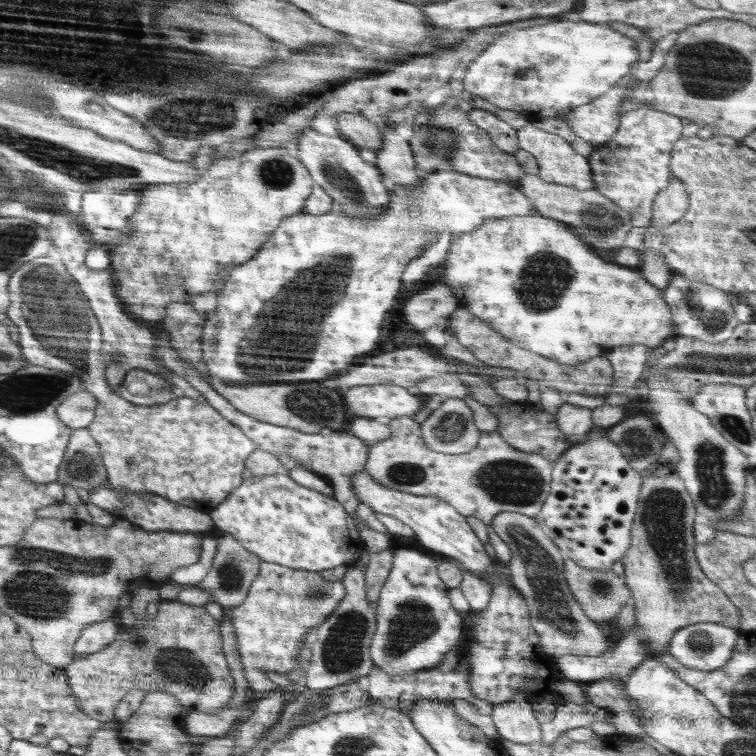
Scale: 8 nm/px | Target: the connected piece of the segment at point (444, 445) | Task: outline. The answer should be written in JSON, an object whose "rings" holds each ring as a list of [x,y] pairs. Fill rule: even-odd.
{"rings":[[[444,398],[442,403],[435,405],[430,415],[420,423],[424,442],[434,451],[448,454],[464,454],[470,452],[479,441],[481,432],[473,421],[472,409],[465,399]]]}

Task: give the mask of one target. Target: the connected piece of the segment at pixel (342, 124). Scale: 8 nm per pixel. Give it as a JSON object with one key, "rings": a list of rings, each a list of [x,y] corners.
{"rings":[[[340,113],[335,118],[339,132],[360,149],[377,150],[381,145],[383,138],[379,125],[356,113]]]}

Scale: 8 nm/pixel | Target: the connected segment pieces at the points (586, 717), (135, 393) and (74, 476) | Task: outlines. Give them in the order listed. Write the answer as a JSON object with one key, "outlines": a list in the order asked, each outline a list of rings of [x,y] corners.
{"outlines":[[[[564,702],[555,711],[554,719],[540,724],[542,738],[540,744],[552,749],[554,739],[568,730],[580,727],[589,727],[594,722],[606,722],[608,711],[596,707],[590,702],[580,706],[574,702]]],[[[131,368],[117,395],[140,406],[161,405],[175,398],[165,378],[149,370]]],[[[87,428],[73,429],[62,462],[57,470],[57,482],[88,492],[107,480],[99,446]]]]}

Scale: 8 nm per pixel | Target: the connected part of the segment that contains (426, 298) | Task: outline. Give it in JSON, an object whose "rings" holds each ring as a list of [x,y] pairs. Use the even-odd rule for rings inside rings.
{"rings":[[[436,284],[430,288],[422,288],[420,294],[408,298],[404,306],[406,321],[419,332],[426,328],[440,326],[445,319],[456,310],[458,302],[448,290],[448,286]]]}

